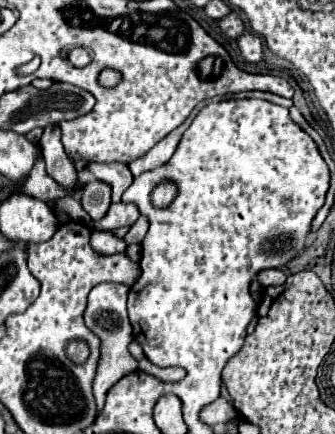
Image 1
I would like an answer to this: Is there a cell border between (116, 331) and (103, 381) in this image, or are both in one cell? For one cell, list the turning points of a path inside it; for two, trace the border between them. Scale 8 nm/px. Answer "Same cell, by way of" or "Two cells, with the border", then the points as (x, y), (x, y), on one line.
Same cell, by way of (114, 356)

